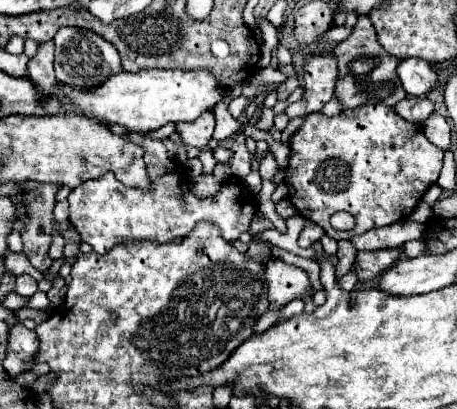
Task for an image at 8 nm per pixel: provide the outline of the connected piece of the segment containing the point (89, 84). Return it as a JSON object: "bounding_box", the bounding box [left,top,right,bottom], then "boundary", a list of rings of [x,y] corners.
{"bounding_box":[54,28,122,92],"boundary":[[[62,28],[54,36],[56,44],[56,58],[54,58],[54,68],[56,68],[56,78],[58,82],[82,92],[82,90],[92,90],[100,84],[104,84],[110,76],[122,72],[120,56],[106,42],[104,38],[98,38],[98,34],[90,30],[72,30],[72,28]]]}

